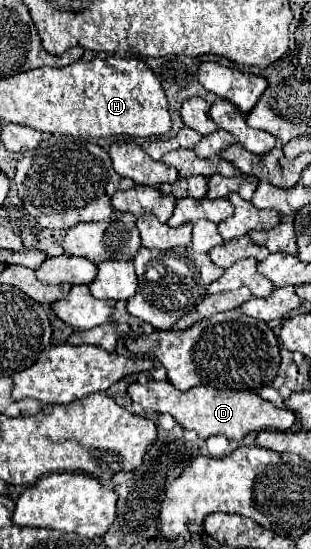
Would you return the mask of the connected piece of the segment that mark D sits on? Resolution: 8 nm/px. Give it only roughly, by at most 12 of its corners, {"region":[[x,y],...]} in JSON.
{"region":[[131,383],[141,409],[169,413],[201,439],[287,431],[289,409],[249,391]]}

